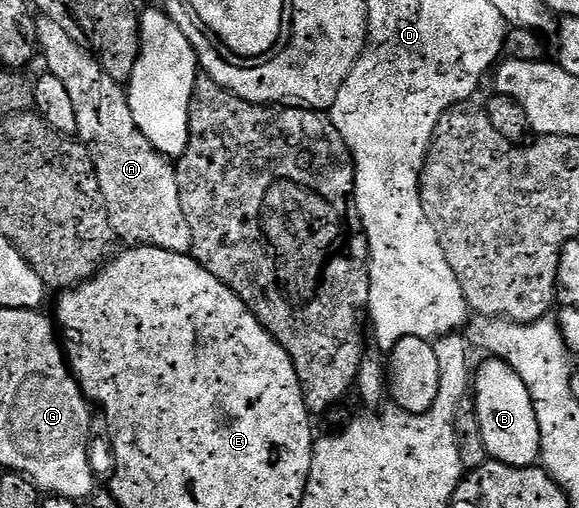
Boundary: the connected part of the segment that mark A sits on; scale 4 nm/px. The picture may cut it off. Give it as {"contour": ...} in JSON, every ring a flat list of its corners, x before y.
{"contour":[[41,17,36,24,39,53,44,54,47,73,56,74,70,92,78,116,78,138,88,148,96,166,98,184,106,200,110,224,124,244,153,246,187,254,192,248,192,233,182,212,182,196,177,167,158,153,134,124,125,87,102,68,95,53,83,50,77,39,66,36,54,20]]}

